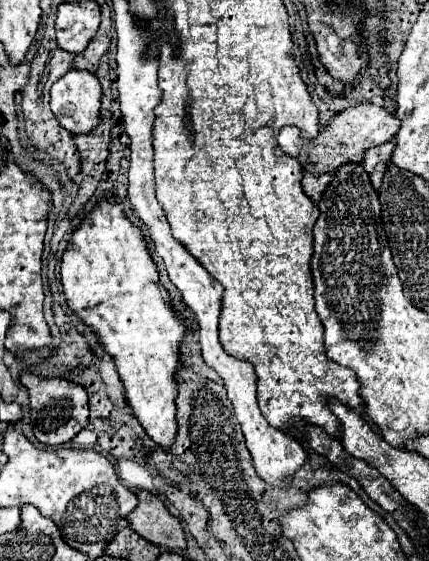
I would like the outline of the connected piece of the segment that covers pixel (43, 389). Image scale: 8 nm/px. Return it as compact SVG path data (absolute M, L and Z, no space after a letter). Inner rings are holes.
M21 373L21 385L25 385L29 393L31 427L39 443L49 447L63 445L71 441L89 423L87 391L81 385L61 377L41 377L33 373Z

